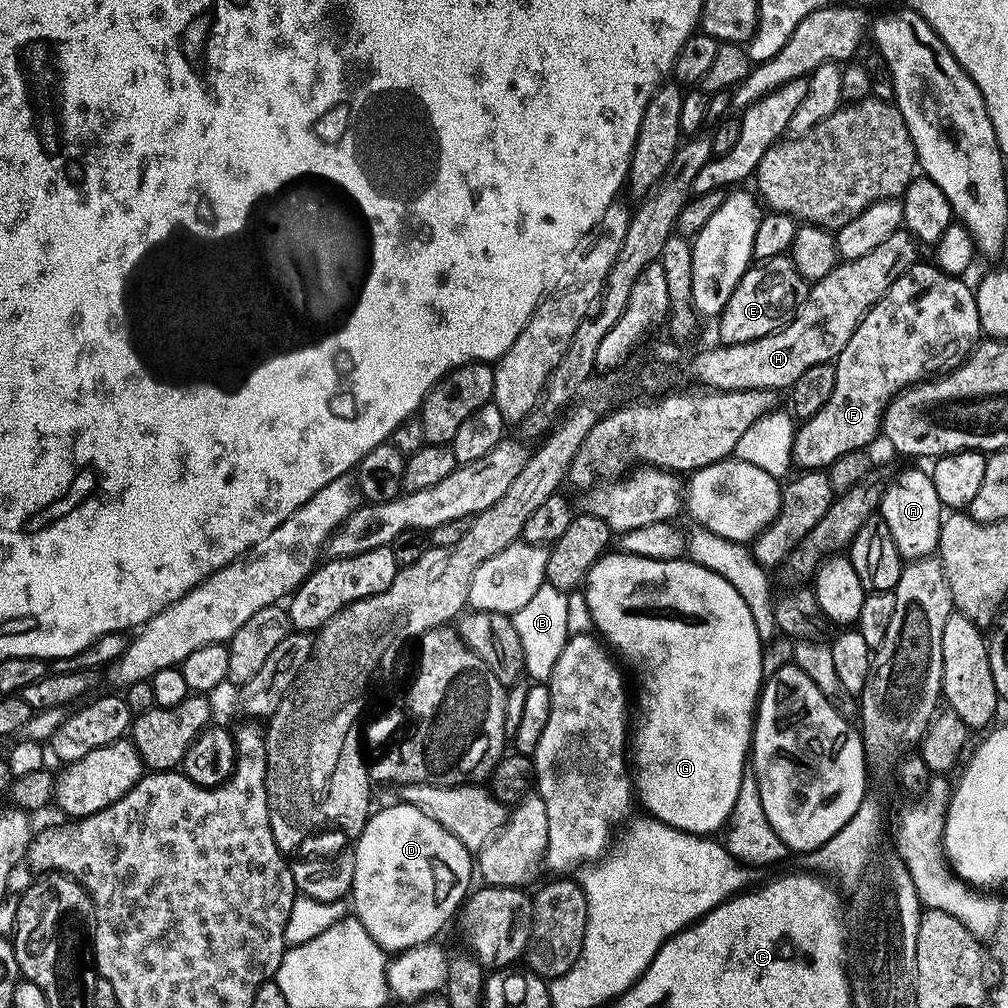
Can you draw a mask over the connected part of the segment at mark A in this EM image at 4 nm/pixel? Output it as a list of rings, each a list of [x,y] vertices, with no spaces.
[[[908,468],[900,472],[888,488],[883,489],[878,514],[890,526],[890,534],[894,534],[894,542],[905,561],[923,560],[931,557],[940,547],[940,521],[942,505],[938,498],[938,490],[934,490],[934,482],[927,471],[920,468]]]

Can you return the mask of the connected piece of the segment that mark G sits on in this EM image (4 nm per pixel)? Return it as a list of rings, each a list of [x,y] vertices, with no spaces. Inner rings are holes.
[[[612,550],[607,554],[600,557],[596,564],[589,570],[586,577],[586,583],[583,585],[584,600],[588,603],[588,612],[592,615],[592,624],[597,628],[595,631],[599,633],[601,637],[610,645],[611,651],[615,653],[617,657],[625,665],[626,663],[632,667],[632,672],[636,675],[636,692],[634,688],[634,727],[630,732],[630,772],[634,777],[634,788],[638,793],[638,800],[644,803],[644,808],[649,817],[653,820],[660,820],[666,826],[678,829],[679,832],[691,832],[693,836],[708,836],[709,834],[716,834],[716,831],[720,827],[723,829],[725,825],[729,823],[732,811],[734,810],[735,802],[738,799],[739,790],[742,787],[743,776],[746,771],[746,765],[750,760],[750,749],[752,747],[752,726],[754,723],[754,717],[756,715],[756,705],[760,699],[760,690],[766,679],[766,671],[764,672],[764,652],[762,649],[762,643],[758,636],[758,630],[755,629],[753,615],[750,614],[750,609],[746,606],[746,603],[742,600],[737,590],[734,590],[734,586],[726,580],[726,578],[720,577],[712,570],[703,568],[700,564],[696,564],[695,561],[689,558],[679,558],[675,560],[655,560],[654,558],[635,556],[632,553],[623,552],[621,550]]]

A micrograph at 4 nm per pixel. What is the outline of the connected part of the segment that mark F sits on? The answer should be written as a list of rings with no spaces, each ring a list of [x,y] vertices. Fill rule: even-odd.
[[[917,262],[892,283],[886,294],[882,294],[880,301],[864,315],[862,322],[858,322],[854,334],[850,334],[850,342],[846,342],[842,354],[834,361],[837,378],[829,401],[814,414],[814,418],[803,421],[796,428],[792,459],[797,465],[801,464],[801,469],[824,470],[842,458],[842,454],[867,449],[867,444],[881,435],[884,409],[903,388],[951,372],[976,349],[982,333],[976,293],[966,280],[944,273],[935,263]]]

